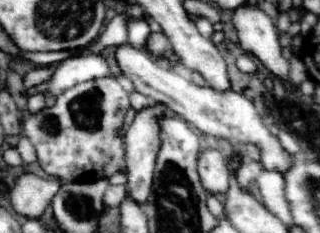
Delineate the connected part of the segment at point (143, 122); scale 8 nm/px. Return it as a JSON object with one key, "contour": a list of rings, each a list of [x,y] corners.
{"contour":[[[153,105],[135,115],[127,135],[125,135],[125,151],[127,151],[127,193],[139,205],[145,205],[149,197],[149,189],[153,183],[155,159],[161,147],[157,117],[167,109],[163,105]]]}

